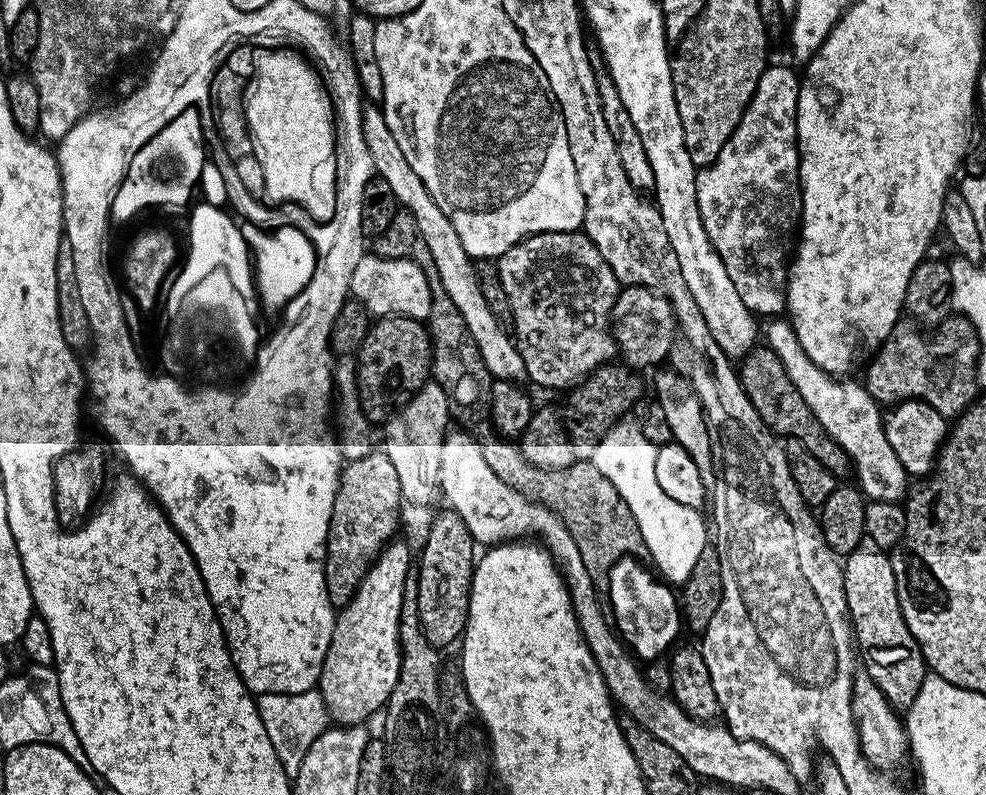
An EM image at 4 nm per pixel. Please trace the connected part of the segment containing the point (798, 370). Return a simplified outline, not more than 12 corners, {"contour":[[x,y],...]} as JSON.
{"contour":[[787,319],[768,328],[790,382],[868,500],[910,477],[863,383],[823,372]]}

